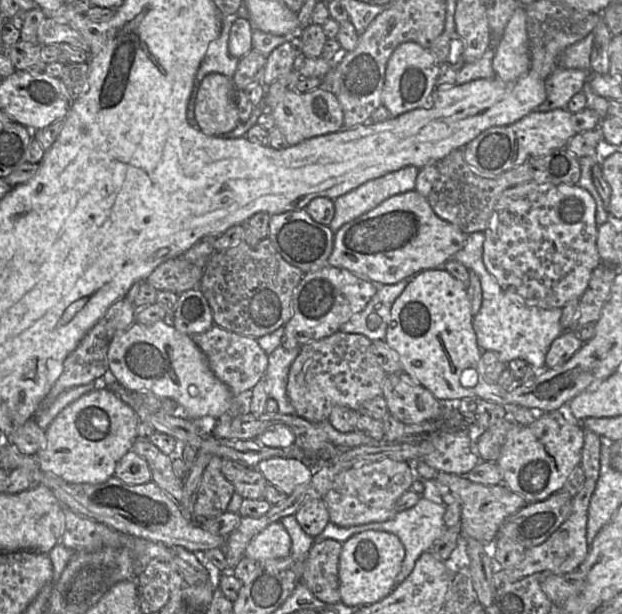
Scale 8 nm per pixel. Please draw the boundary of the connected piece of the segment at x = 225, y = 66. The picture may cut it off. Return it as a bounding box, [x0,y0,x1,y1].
[186,16,240,130]

